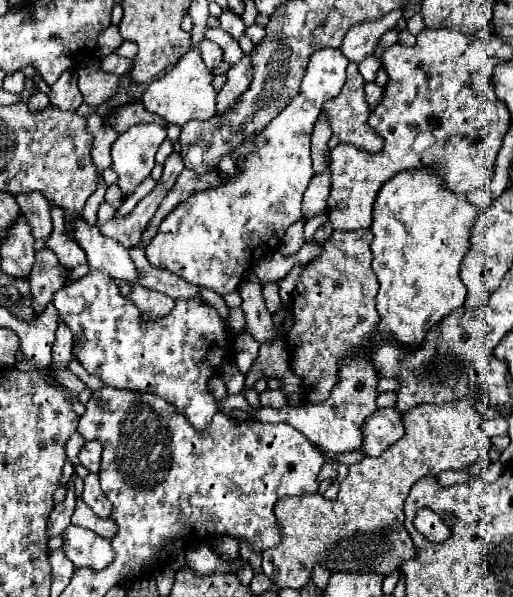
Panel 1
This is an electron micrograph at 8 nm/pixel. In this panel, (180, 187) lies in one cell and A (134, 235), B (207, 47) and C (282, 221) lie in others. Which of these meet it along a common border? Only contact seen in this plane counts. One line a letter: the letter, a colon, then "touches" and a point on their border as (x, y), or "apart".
A: touches (155, 212)
B: apart
C: touches (183, 201)

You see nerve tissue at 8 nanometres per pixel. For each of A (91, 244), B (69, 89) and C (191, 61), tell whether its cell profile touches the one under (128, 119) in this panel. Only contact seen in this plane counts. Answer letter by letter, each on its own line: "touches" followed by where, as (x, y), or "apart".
A: apart
B: apart
C: touches (153, 113)

